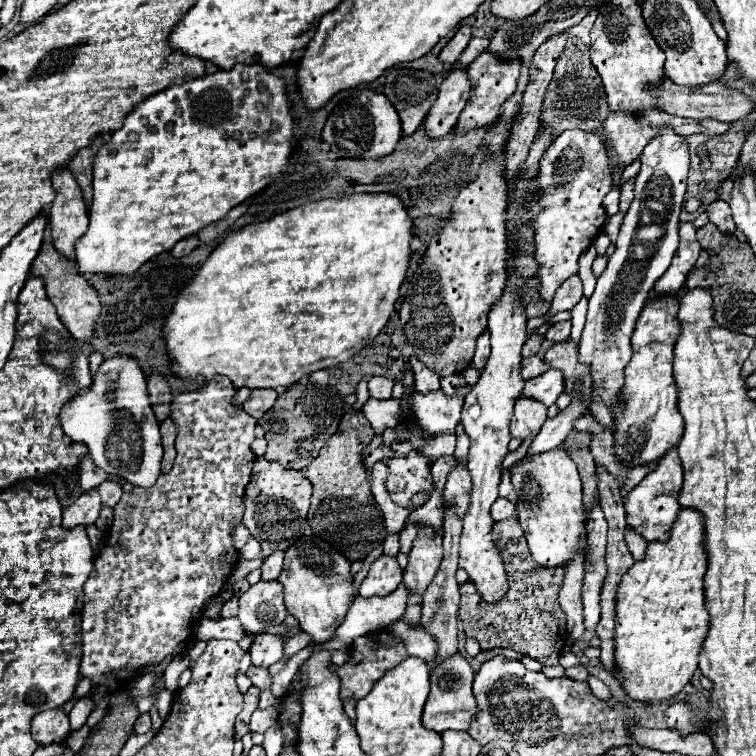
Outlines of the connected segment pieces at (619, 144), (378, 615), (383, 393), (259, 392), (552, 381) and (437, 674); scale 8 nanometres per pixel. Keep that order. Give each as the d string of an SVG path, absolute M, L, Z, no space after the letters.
M650 108L650 112L646 112L646 116L642 116L642 124L634 124L634 120L630 120L630 116L626 116L626 112L610 112L606 122L604 122L604 132L606 132L606 152L608 152L608 170L614 176L618 170L626 168L628 164L632 164L636 158L640 158L644 146L656 138L664 128L672 128L676 134L680 136L690 136L696 132L702 134L722 134L730 128L730 124L718 122L718 120L692 120L692 118L678 118L674 114L668 114L664 110L658 108Z
M400 584L394 594L382 598L362 598L358 596L348 612L346 622L338 626L338 640L328 644L332 650L346 650L358 636L370 634L378 628L386 628L392 622L400 620L406 610L406 586Z
M372 376L372 378L368 380L370 398L388 400L390 394L392 394L392 386L394 386L394 380L388 380L388 378L384 378L384 376Z
M256 388L256 390L252 390L250 398L242 404L242 408L244 408L250 416L254 416L256 420L260 420L260 416L262 416L268 408L272 408L272 404L274 404L276 398L278 398L276 390Z
M548 370L548 372L544 372L542 376L538 376L534 380L526 380L522 396L538 400L544 406L552 406L562 392L564 392L564 388L562 388L562 372Z
M450 656L446 664L440 664L434 672L430 672L430 682L432 690L424 706L422 714L422 724L438 734L444 730L468 730L470 728L470 718L478 712L476 710L476 700L472 694L472 680L474 680L474 670L466 662L466 658Z

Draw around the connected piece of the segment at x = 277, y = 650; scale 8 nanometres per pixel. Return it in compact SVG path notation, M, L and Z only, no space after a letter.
M258 634L250 646L250 660L254 666L268 668L270 664L278 662L284 654L284 646L278 636L274 634Z

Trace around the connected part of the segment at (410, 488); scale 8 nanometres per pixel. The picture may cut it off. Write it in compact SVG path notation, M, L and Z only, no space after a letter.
M410 452L408 456L398 456L392 460L384 460L390 468L390 478L386 488L392 500L400 506L408 506L408 500L416 492L430 492L432 490L432 476L428 460L422 458L418 452Z

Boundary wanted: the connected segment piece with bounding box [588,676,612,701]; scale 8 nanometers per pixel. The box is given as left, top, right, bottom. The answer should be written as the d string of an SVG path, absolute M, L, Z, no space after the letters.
M590 676L588 684L592 690L592 693L600 700L608 701L612 698L612 694L609 688L601 682L599 679Z

